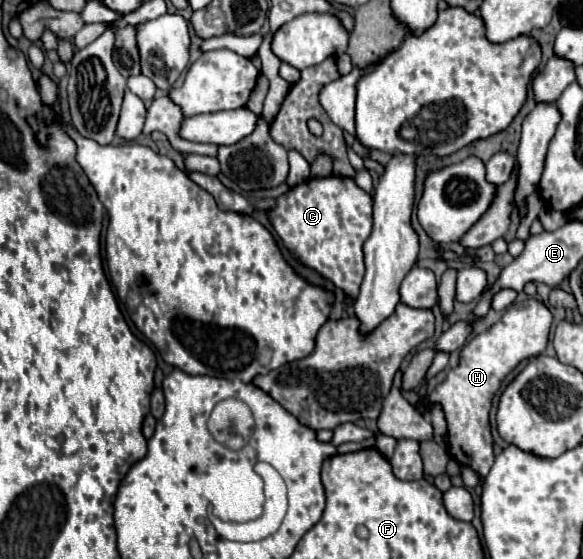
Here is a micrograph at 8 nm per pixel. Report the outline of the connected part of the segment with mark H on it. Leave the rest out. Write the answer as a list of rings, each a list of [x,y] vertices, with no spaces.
[[[527,299],[523,303],[515,303],[495,325],[491,325],[485,333],[473,337],[461,349],[461,361],[455,369],[449,371],[447,379],[439,383],[429,399],[443,407],[447,419],[447,443],[451,457],[473,469],[479,475],[479,481],[485,481],[485,475],[493,467],[493,437],[489,431],[489,409],[495,391],[499,389],[503,377],[523,359],[531,355],[539,355],[547,347],[549,329],[551,329],[551,313],[537,299]]]

